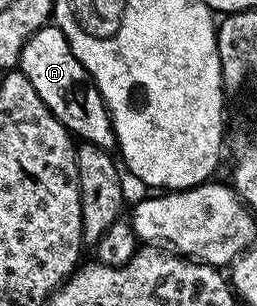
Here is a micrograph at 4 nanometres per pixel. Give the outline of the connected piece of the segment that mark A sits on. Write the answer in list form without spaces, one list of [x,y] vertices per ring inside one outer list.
[[[55,24],[40,26],[23,44],[19,69],[27,80],[31,80],[39,100],[68,128],[70,135],[81,142],[90,142],[99,148],[113,152],[117,150],[117,137],[109,119],[109,109],[97,91],[97,85],[89,79],[89,73],[79,64],[71,52],[63,32]]]

